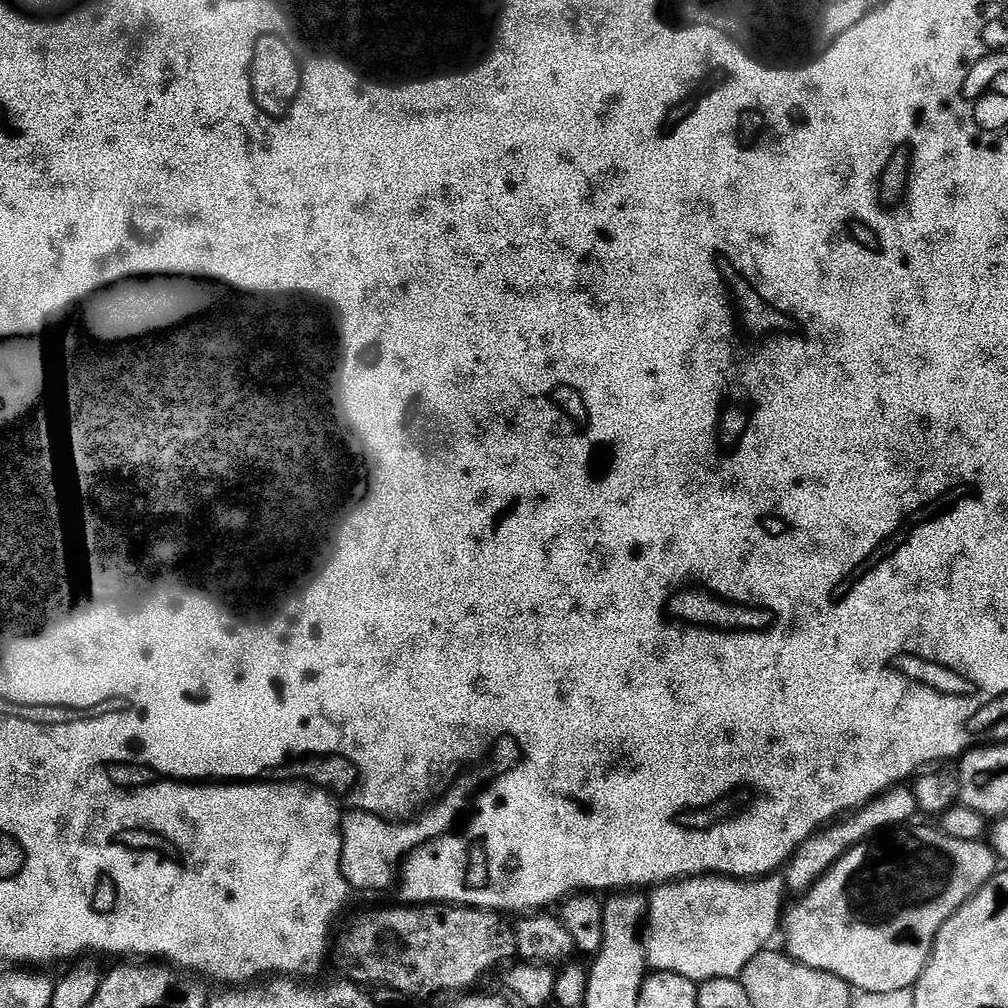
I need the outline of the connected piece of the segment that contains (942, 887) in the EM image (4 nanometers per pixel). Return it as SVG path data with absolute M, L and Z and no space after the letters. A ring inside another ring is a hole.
M912 822L907 826L890 828L876 833L874 839L863 840L853 846L832 868L799 897L800 900L792 909L790 907L783 913L782 938L788 943L787 955L792 959L810 966L814 970L826 970L838 978L842 978L853 989L860 992L873 992L874 994L890 994L890 990L902 990L912 988L916 979L922 974L924 965L928 963L928 955L932 952L932 943L936 941L938 930L947 922L961 906L971 900L989 880L995 877L998 871L998 861L992 849L987 843L975 840L974 842L962 842L958 838L950 838L939 827L923 828L920 822Z

